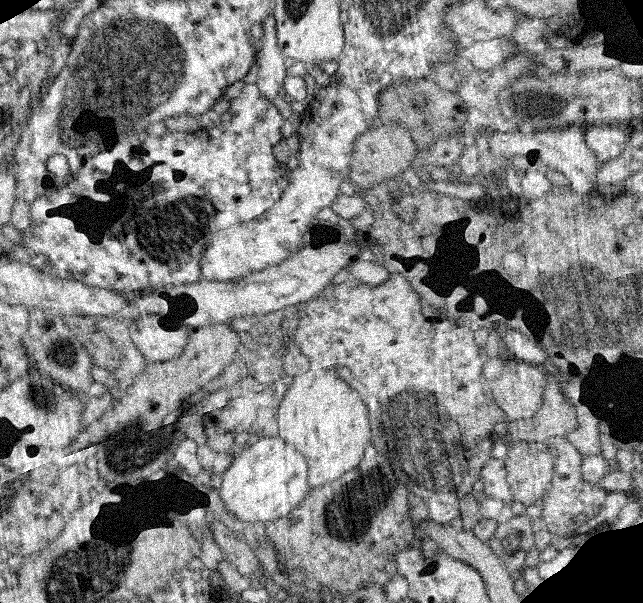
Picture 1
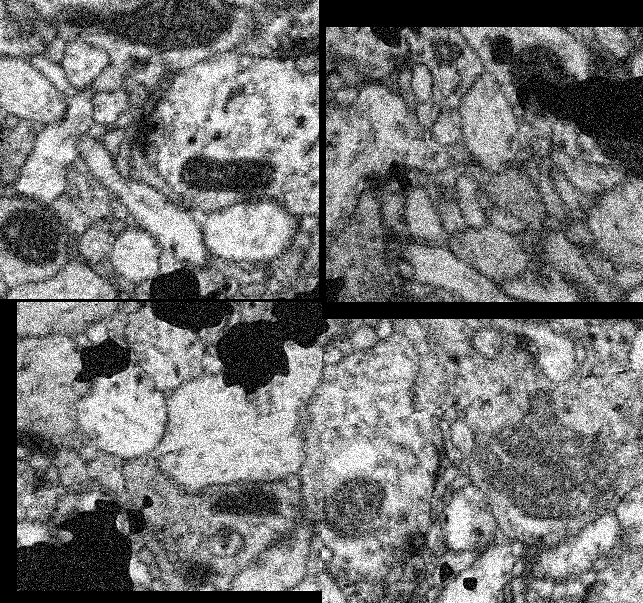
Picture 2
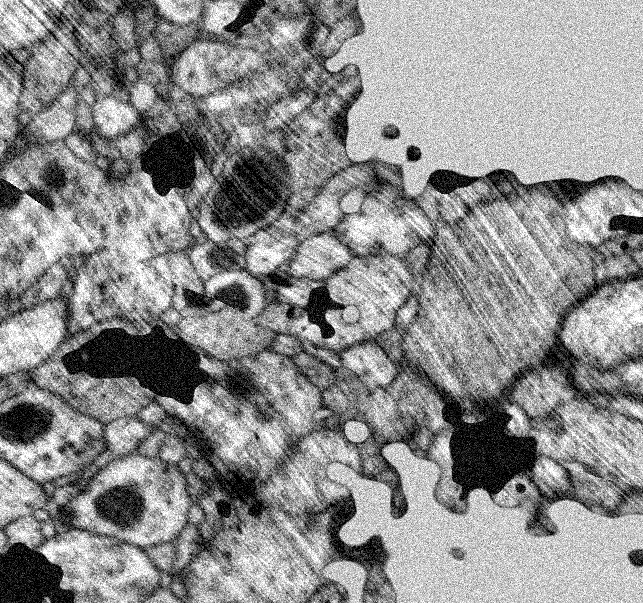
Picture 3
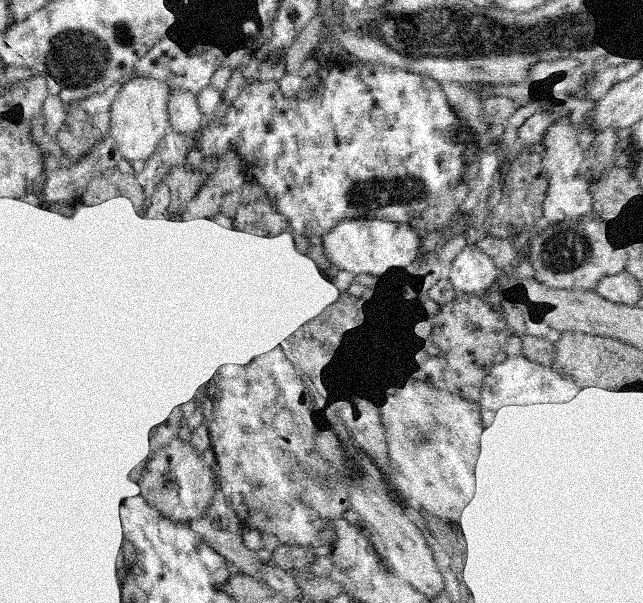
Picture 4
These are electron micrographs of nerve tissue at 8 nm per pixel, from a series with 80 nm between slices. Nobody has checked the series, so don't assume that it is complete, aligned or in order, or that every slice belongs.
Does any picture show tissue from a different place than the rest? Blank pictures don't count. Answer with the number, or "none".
3

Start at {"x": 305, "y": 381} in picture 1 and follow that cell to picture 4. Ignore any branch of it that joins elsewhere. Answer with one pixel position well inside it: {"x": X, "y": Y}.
{"x": 444, "y": 464}

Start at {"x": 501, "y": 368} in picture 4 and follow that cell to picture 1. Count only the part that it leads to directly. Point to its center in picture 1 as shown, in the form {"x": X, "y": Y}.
{"x": 265, "y": 479}

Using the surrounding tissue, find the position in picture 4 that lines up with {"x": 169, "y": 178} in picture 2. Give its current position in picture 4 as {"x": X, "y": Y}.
{"x": 443, "y": 193}

